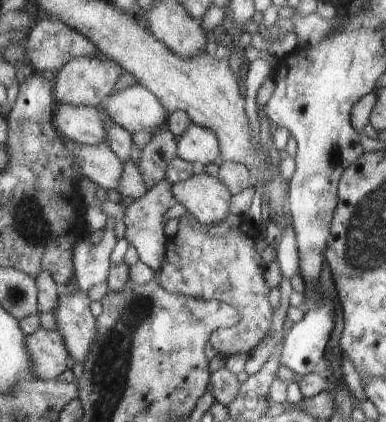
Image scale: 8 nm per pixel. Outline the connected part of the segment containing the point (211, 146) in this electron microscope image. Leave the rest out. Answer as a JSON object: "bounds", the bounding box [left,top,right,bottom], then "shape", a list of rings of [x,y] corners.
{"bounds":[176,122,221,163],"shape":[[[191,122],[189,127],[176,139],[176,155],[185,161],[203,163],[217,162],[221,145],[211,128]]]}

